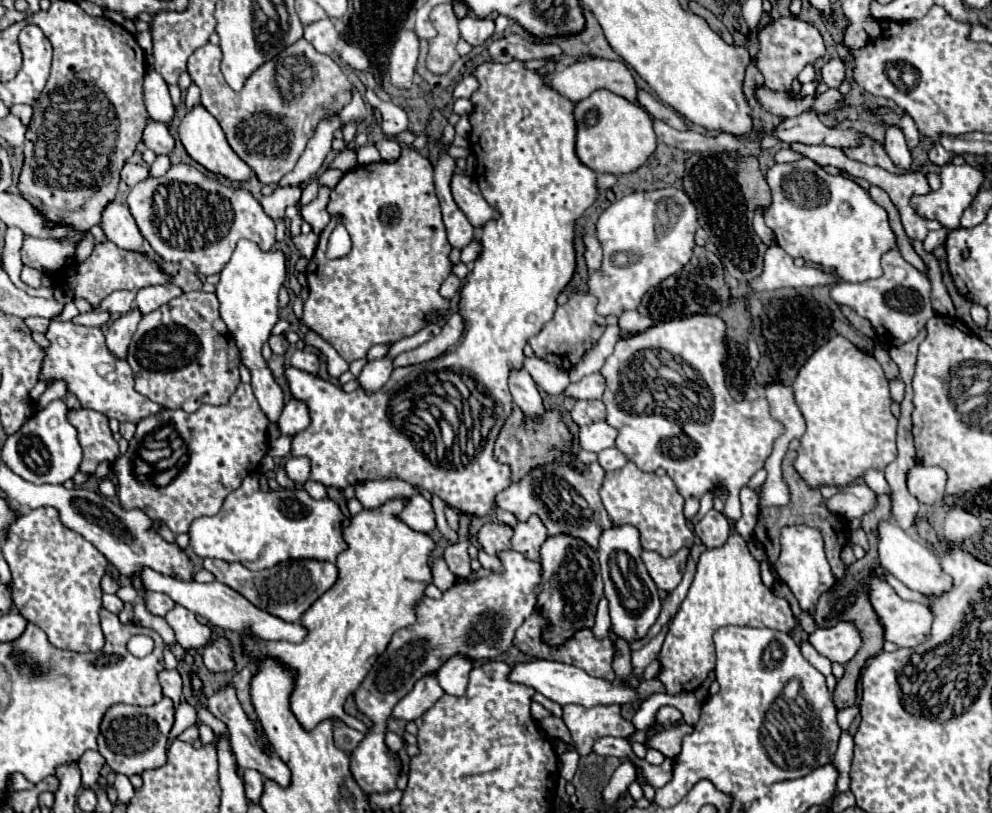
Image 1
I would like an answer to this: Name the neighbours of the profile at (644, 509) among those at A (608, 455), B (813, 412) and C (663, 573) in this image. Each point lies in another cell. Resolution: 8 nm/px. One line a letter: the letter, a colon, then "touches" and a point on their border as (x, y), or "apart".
A: touches (616, 469)
B: apart
C: touches (662, 555)

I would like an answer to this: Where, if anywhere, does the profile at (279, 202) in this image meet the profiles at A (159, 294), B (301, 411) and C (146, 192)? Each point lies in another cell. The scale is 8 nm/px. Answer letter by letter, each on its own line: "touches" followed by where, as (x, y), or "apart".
A: apart
B: apart
C: touches (265, 211)

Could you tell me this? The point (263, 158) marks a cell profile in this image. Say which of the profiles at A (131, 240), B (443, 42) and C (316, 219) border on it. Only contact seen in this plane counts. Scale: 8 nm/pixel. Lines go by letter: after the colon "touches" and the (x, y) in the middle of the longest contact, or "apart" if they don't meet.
A: apart
B: apart
C: apart

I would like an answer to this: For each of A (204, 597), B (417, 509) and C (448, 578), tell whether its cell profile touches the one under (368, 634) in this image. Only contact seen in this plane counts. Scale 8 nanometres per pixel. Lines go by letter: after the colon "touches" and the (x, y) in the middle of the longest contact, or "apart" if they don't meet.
A: touches (290, 641)
B: touches (405, 523)
C: touches (430, 570)

